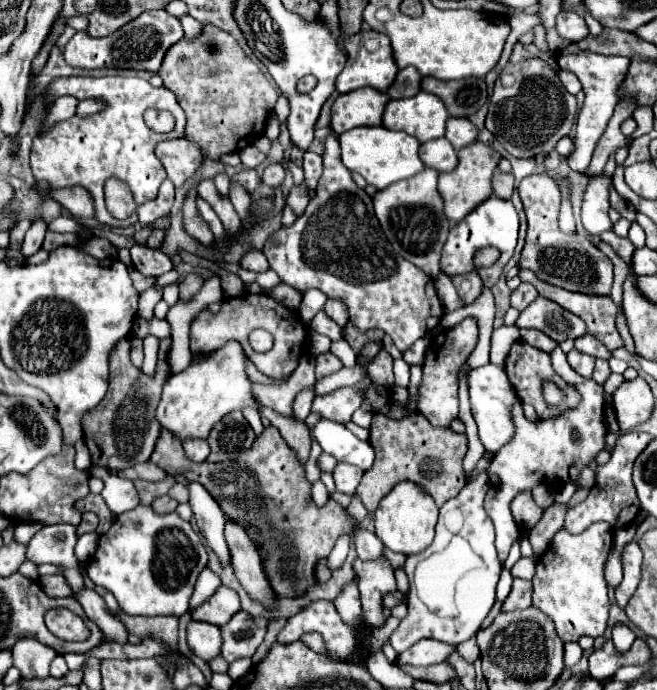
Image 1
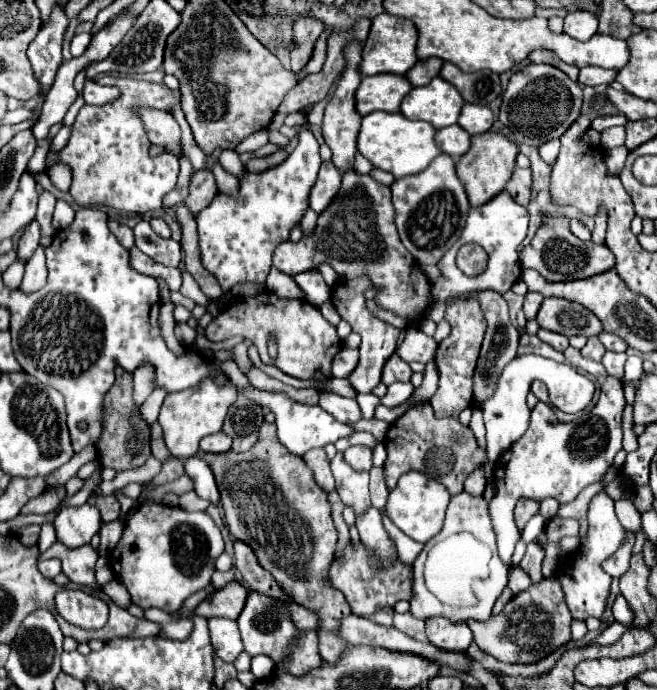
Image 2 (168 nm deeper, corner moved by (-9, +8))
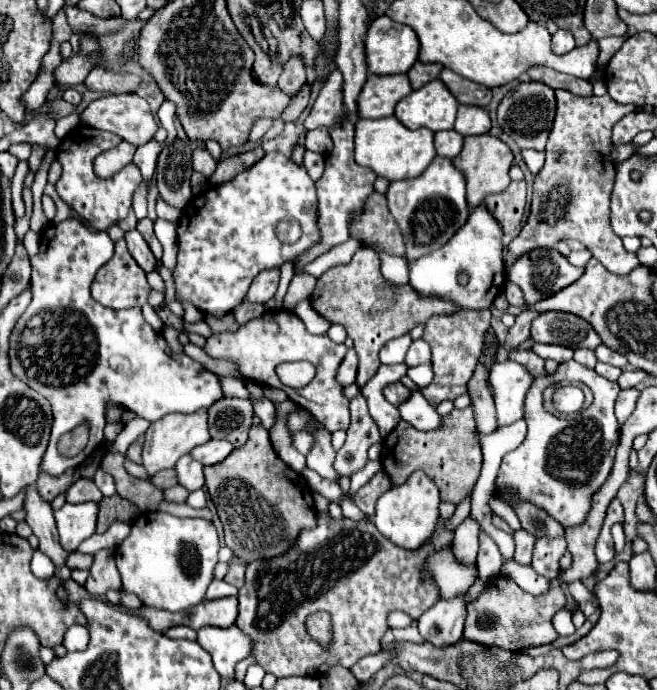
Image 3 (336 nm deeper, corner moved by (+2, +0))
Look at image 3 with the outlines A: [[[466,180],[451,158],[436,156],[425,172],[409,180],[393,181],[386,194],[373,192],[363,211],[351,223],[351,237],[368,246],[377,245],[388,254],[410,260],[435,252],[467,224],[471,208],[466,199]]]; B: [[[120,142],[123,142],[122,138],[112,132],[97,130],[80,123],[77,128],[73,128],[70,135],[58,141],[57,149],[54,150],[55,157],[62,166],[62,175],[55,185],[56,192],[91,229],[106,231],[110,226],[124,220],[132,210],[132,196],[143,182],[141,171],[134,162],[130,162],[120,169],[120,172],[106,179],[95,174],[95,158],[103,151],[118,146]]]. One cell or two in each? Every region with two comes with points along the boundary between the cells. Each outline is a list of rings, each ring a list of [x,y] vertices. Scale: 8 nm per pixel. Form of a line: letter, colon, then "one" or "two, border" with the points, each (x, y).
A: two, border (385, 194), (388, 210), (402, 236), (404, 255)
B: one

